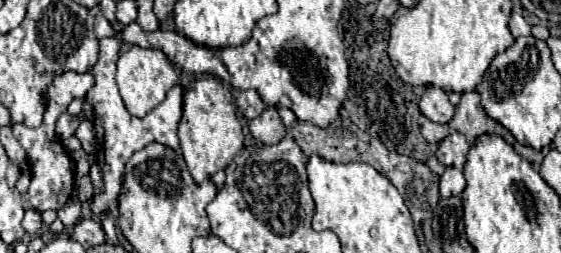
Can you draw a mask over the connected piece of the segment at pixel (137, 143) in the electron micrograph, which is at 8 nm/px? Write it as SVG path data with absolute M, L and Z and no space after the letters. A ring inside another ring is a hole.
M117 36L101 38L99 46L101 46L99 60L97 60L97 64L91 70L91 74L95 78L95 84L85 96L85 100L95 110L95 120L93 120L93 124L95 124L95 142L97 142L95 158L97 158L97 164L101 166L103 180L105 180L105 192L101 196L95 196L93 204L91 204L91 210L93 210L95 216L101 216L101 212L105 208L113 210L117 206L117 196L119 196L119 190L121 190L125 164L133 156L133 152L145 148L149 142L161 142L161 144L165 144L165 146L169 146L173 150L179 150L177 124L179 124L181 112L183 112L183 100L181 100L183 88L175 86L175 88L169 90L167 98L157 108L153 108L145 118L131 116L127 112L127 108L125 108L125 104L123 104L123 100L119 96L117 84L115 84L115 62L119 58L119 50L123 46L123 40L117 38Z

